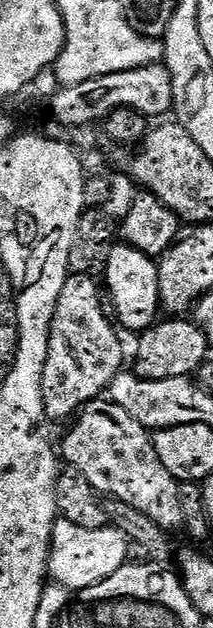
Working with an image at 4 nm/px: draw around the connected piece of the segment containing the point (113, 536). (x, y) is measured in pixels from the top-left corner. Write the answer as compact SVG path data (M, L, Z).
M58 519L54 522L54 530L50 536L50 558L48 573L66 589L81 591L108 579L128 561L128 540L120 530L107 527L104 529L89 529L76 527L76 523Z

